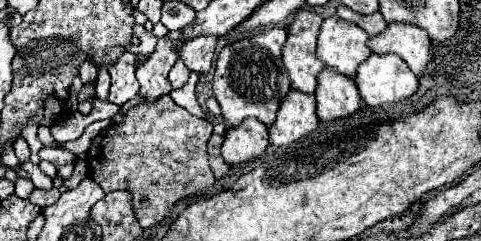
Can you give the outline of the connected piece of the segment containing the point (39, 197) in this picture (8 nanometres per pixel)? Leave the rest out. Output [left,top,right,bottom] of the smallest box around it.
[29,189,59,207]

